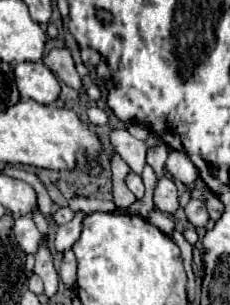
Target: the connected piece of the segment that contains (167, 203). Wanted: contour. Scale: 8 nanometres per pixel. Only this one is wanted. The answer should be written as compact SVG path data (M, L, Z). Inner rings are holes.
M169 176L161 178L157 182L153 202L155 202L155 208L159 208L161 212L167 212L167 214L175 214L179 210L177 188L175 188L175 184L173 184L173 180Z

